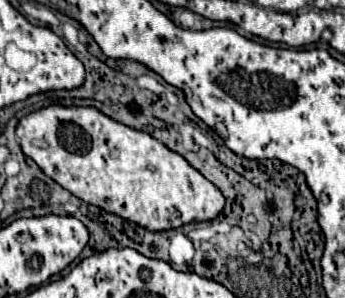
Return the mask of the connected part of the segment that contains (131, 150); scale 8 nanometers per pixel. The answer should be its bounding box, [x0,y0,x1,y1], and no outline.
[17,105,225,231]

